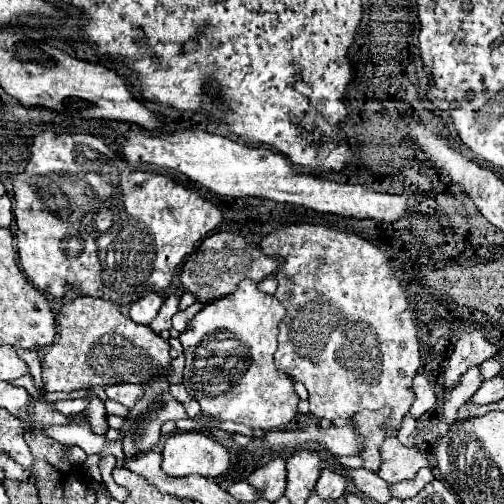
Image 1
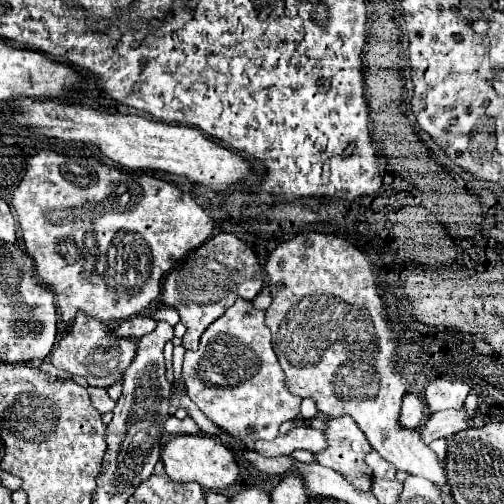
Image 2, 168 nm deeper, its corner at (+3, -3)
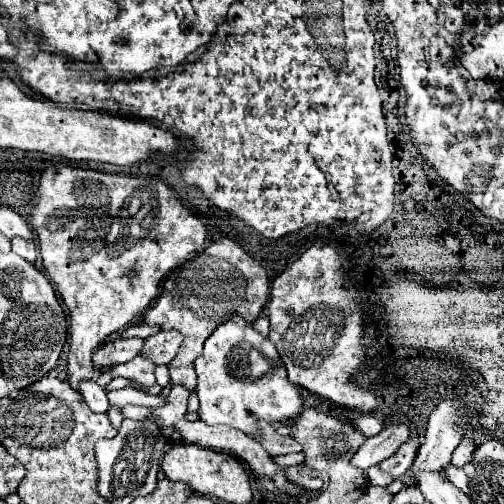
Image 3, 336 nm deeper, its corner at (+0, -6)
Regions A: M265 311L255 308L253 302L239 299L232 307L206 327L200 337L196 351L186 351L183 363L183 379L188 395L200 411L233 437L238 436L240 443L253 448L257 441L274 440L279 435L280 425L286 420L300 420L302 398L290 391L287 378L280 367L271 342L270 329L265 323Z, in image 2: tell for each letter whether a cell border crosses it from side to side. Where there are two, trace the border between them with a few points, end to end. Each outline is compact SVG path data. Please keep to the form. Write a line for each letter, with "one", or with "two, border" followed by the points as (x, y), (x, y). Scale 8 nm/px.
A: one

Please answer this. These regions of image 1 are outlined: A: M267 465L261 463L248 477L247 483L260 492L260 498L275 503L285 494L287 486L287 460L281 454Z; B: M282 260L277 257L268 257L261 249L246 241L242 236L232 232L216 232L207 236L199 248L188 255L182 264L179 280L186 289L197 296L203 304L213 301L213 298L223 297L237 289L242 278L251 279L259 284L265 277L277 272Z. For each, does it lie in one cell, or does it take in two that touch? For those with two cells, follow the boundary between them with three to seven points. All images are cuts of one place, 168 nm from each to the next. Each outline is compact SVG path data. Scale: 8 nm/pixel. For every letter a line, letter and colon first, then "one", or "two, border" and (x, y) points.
A: one
B: one

